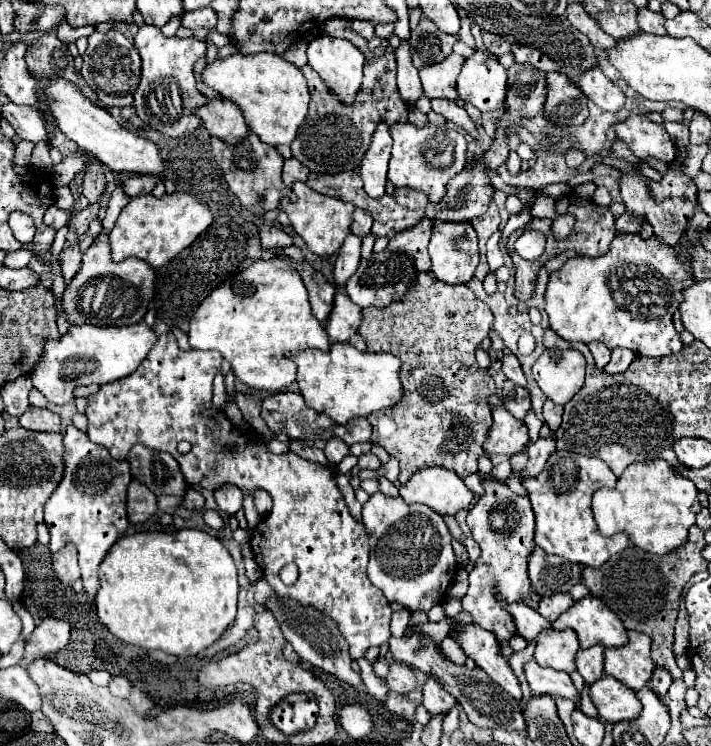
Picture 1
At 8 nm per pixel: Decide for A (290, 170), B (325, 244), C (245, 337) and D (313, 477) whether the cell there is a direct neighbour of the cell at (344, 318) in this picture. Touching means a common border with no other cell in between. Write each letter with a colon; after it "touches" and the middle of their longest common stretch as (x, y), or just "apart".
A: apart
B: apart
C: touches (327, 333)
D: apart

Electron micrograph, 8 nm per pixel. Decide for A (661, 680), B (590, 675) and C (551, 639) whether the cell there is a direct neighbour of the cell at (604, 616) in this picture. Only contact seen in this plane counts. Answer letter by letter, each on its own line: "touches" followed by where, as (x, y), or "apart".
A: apart
B: touches (594, 646)
C: touches (571, 630)

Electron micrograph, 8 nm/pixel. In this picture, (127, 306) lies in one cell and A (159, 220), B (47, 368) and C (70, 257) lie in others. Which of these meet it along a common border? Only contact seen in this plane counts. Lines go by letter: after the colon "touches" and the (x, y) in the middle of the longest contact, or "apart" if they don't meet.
A: touches (127, 257)
B: touches (105, 326)
C: touches (78, 269)

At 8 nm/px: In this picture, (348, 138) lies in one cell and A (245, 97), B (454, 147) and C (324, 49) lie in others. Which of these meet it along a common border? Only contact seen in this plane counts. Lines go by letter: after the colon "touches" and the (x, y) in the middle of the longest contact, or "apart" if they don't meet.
A: touches (308, 104)
B: touches (399, 122)
C: touches (327, 87)

